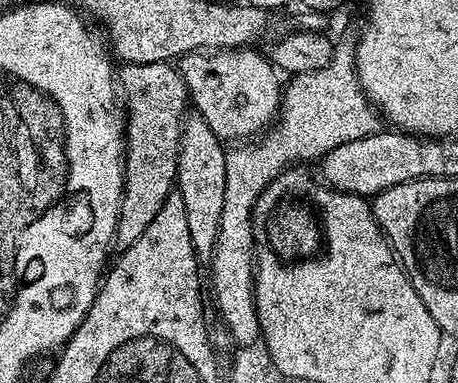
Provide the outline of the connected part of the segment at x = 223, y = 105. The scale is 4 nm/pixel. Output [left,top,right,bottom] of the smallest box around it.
[176,48,282,144]

